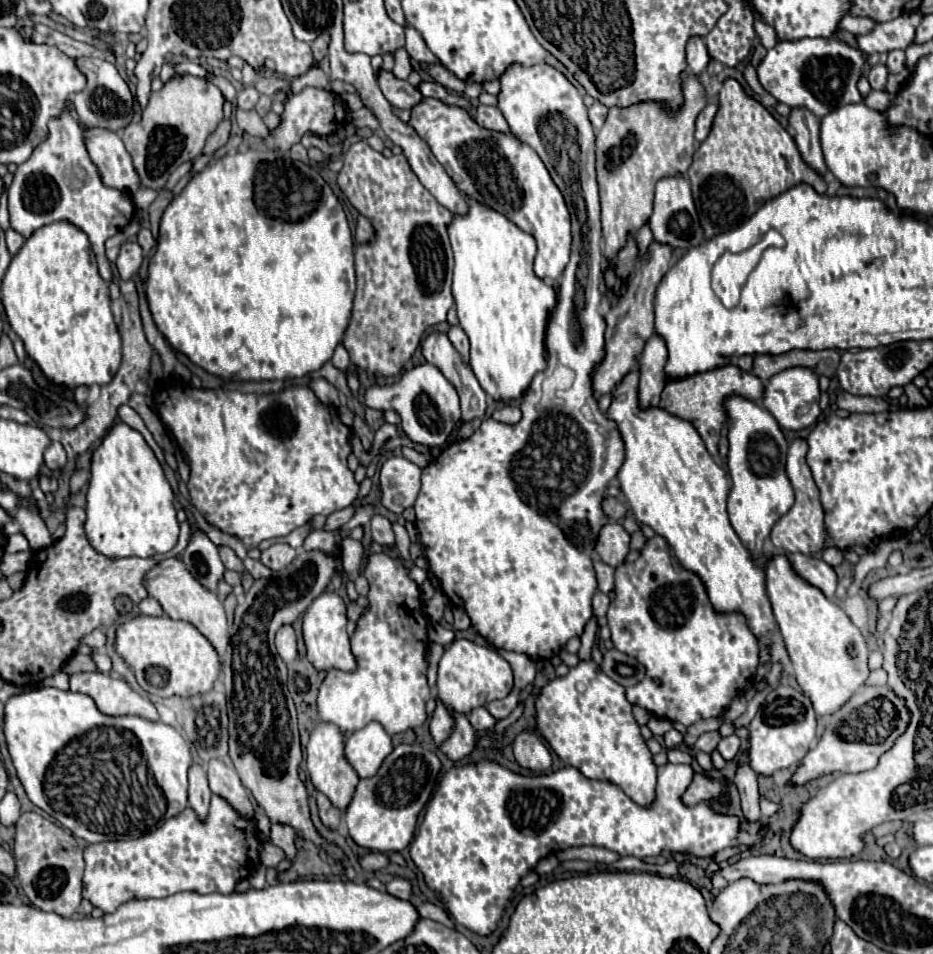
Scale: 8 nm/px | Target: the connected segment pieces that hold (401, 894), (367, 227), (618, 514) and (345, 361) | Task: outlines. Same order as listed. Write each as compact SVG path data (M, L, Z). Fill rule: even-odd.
M396 877L390 883L386 883L386 891L390 895L398 897L398 899L408 899L410 897L410 889L412 889L410 883L406 879L402 879L402 877Z
M358 215L358 221L356 221L356 241L358 243L366 243L372 237L374 237L374 229L372 229L370 221L364 215Z
M610 495L604 499L602 509L604 509L604 513L606 513L612 521L620 521L620 519L624 519L624 515L626 515L626 503L622 503L622 501L618 501L618 499L610 497Z
M338 345L338 347L336 347L334 357L332 357L332 365L334 365L334 367L338 367L338 369L346 369L346 367L350 365L348 353L346 353L346 349L344 349L342 345Z

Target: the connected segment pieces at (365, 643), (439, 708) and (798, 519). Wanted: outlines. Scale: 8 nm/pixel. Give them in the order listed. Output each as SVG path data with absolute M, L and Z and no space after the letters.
M374 553L368 557L364 577L370 583L370 607L358 619L358 629L350 637L358 671L328 671L318 693L318 713L320 721L336 723L344 733L378 721L388 735L394 735L426 721L426 701L430 699L426 683L428 617L422 611L420 589L400 561L386 553Z
M436 698L436 711L432 715L432 721L430 721L430 733L432 733L432 739L436 741L436 745L440 745L452 731L452 717L448 715L448 709L442 705L442 701Z
M796 439L790 449L788 449L788 461L786 461L786 473L788 479L794 487L796 493L796 503L794 507L774 525L772 533L770 533L770 541L776 549L782 551L790 551L790 553L804 553L804 555L818 555L824 551L824 543L826 543L826 527L824 527L824 511L820 505L820 497L818 497L818 487L812 479L812 471L806 465L806 453L808 453L808 443L804 439Z

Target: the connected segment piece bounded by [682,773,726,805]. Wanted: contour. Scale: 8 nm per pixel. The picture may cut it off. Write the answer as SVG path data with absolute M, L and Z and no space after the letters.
M698 773L698 775L694 775L694 781L688 787L688 791L684 793L682 801L686 805L696 805L702 799L712 799L712 797L720 797L720 795L726 795L726 785Z

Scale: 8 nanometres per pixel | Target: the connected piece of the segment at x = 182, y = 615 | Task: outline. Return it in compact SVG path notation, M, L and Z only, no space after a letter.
M164 559L162 563L158 563L146 577L144 577L144 585L150 593L150 597L156 597L156 601L162 605L162 609L166 611L166 615L170 619L180 619L186 623L192 623L210 643L212 647L218 651L218 655L222 657L226 647L228 647L228 623L226 623L226 613L224 607L220 603L220 599L216 597L216 593L204 589L184 567L184 563L180 559Z

